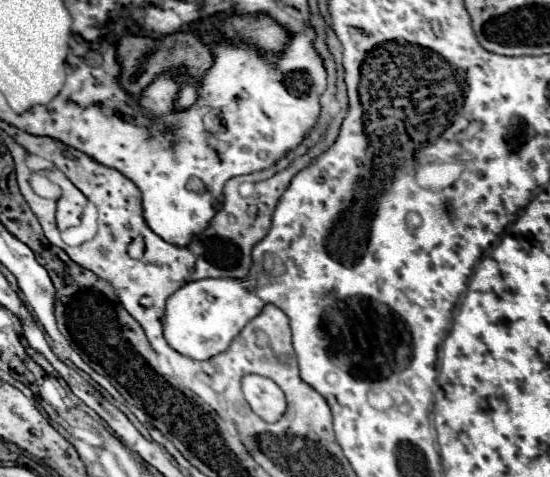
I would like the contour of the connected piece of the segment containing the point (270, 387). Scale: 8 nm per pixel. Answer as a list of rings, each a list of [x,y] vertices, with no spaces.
[[[246,374],[242,378],[242,392],[250,408],[256,414],[260,414],[266,422],[276,422],[286,410],[284,392],[270,378],[258,374]]]

